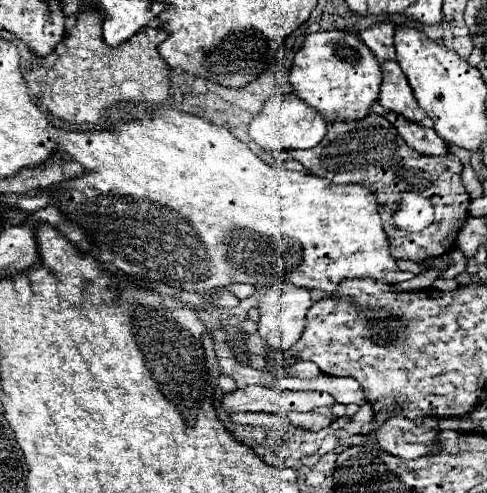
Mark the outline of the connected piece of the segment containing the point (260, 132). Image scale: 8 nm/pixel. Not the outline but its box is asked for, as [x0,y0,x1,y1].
[249,93,327,151]

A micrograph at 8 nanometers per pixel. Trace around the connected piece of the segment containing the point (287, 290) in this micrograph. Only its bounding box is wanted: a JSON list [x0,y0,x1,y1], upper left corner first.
[259,285,311,349]

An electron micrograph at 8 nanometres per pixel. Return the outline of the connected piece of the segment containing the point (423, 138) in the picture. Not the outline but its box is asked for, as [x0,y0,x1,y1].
[373,103,449,157]

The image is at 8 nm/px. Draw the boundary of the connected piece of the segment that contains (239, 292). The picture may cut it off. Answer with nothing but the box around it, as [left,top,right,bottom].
[215,283,257,299]

